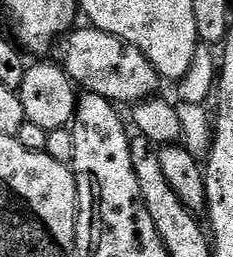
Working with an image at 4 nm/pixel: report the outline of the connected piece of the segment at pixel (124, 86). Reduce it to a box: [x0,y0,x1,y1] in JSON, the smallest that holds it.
[60,26,163,106]

